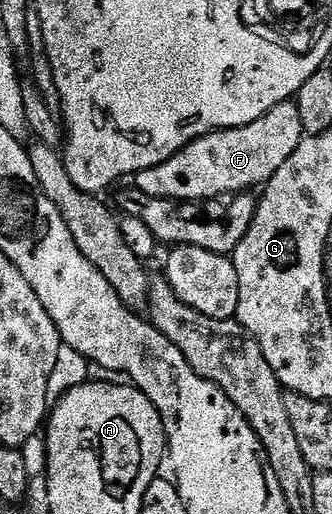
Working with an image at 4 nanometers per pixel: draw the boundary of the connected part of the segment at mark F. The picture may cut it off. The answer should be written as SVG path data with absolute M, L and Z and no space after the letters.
M289 100L254 120L254 124L246 124L233 130L214 130L204 138L194 139L189 146L181 146L178 153L171 154L162 164L146 168L141 174L135 175L134 186L135 189L146 192L146 196L177 198L180 202L202 202L210 198L222 198L225 194L248 192L269 182L274 172L278 172L278 168L282 168L282 164L286 164L290 156L294 156L294 148L298 148L304 137L306 135L296 103Z

